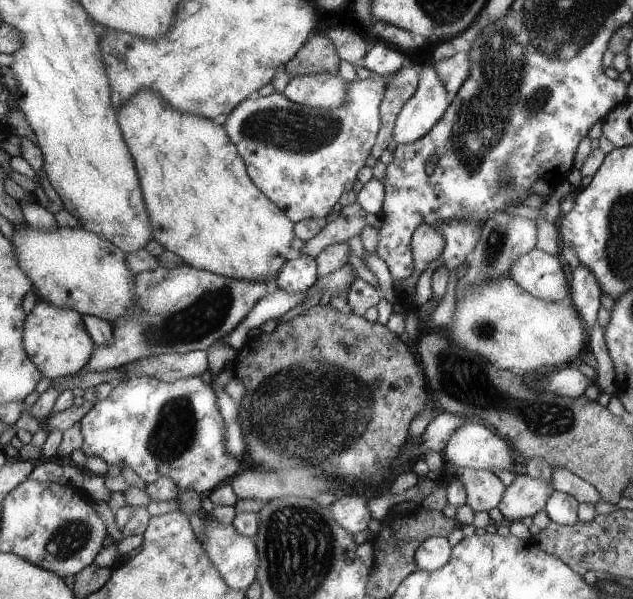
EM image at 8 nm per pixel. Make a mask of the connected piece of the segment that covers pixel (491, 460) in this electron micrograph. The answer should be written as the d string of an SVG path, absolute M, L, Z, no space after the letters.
M481 421L465 422L461 424L446 441L441 451L444 461L457 469L477 468L478 470L505 469L511 471L514 467L513 448L506 439L497 435Z

